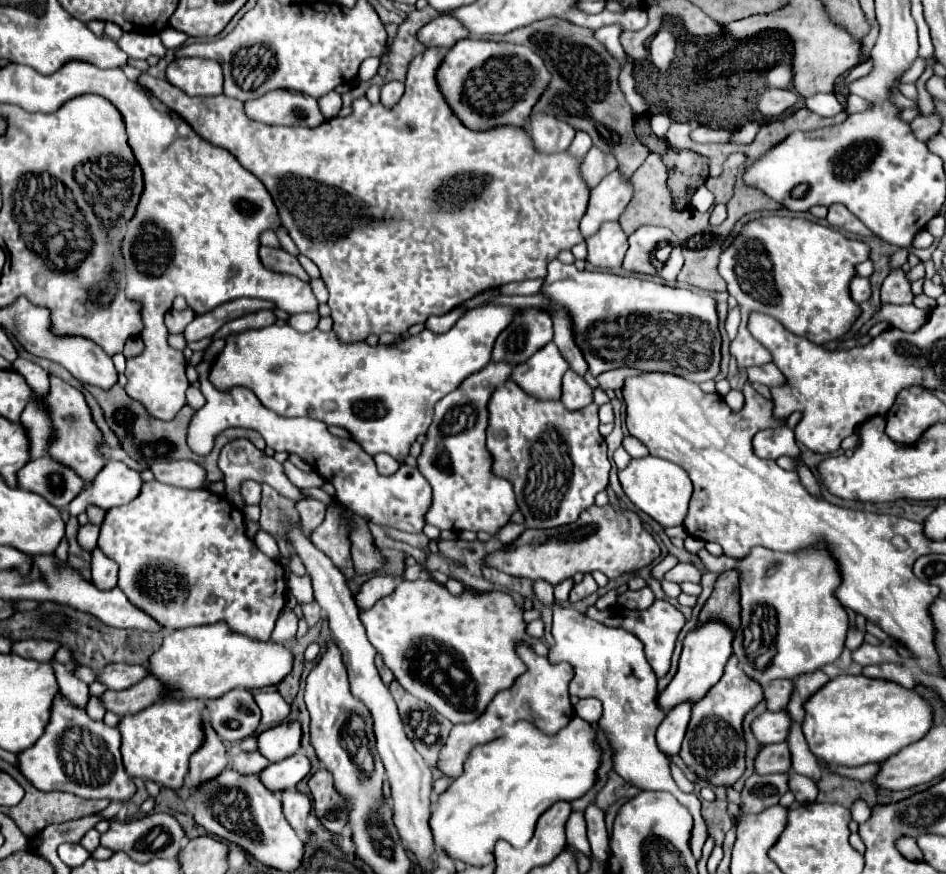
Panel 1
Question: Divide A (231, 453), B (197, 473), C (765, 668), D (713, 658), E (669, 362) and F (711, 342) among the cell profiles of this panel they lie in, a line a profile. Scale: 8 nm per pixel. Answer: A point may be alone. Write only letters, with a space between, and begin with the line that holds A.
A
B
C
D
E F

